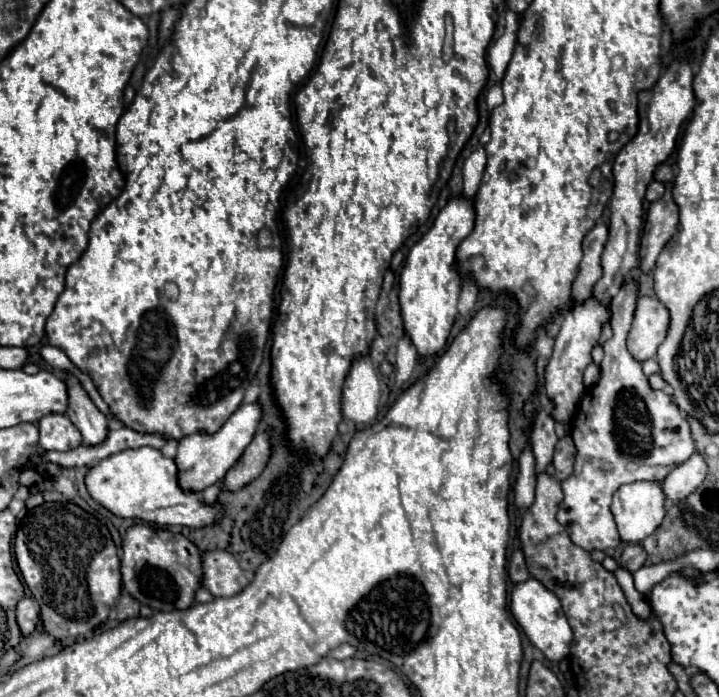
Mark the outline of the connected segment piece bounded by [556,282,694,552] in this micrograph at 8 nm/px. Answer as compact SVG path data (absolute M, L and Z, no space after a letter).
M626 282L612 298L612 330L614 336L604 342L604 360L600 364L600 380L592 386L576 412L570 436L576 446L574 474L562 482L564 500L556 520L568 532L570 540L584 550L606 550L620 544L620 536L610 512L614 492L628 482L650 480L662 482L674 466L694 454L690 424L682 410L662 390L654 390L636 362L626 350L626 336L636 308L634 282Z

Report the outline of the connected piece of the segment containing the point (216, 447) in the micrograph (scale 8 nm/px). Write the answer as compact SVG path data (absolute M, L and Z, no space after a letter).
M258 402L252 404L242 404L224 424L218 432L206 434L206 432L196 432L190 436L184 436L178 442L178 454L176 454L176 464L180 470L180 484L186 490L204 490L206 486L214 484L216 480L224 478L226 472L236 464L236 460L242 456L246 446L252 442L254 432L258 428L258 422L262 418L262 406Z

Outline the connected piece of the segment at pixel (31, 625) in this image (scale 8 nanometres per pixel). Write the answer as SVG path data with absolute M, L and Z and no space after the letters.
M24 596L18 600L16 606L16 620L18 626L22 630L22 634L30 634L36 630L36 626L40 624L40 616L38 616L38 606L30 596Z

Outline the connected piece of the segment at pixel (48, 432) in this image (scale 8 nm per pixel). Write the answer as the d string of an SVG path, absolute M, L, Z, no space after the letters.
M48 414L38 422L40 428L40 446L44 450L72 450L82 444L82 436L68 416Z

